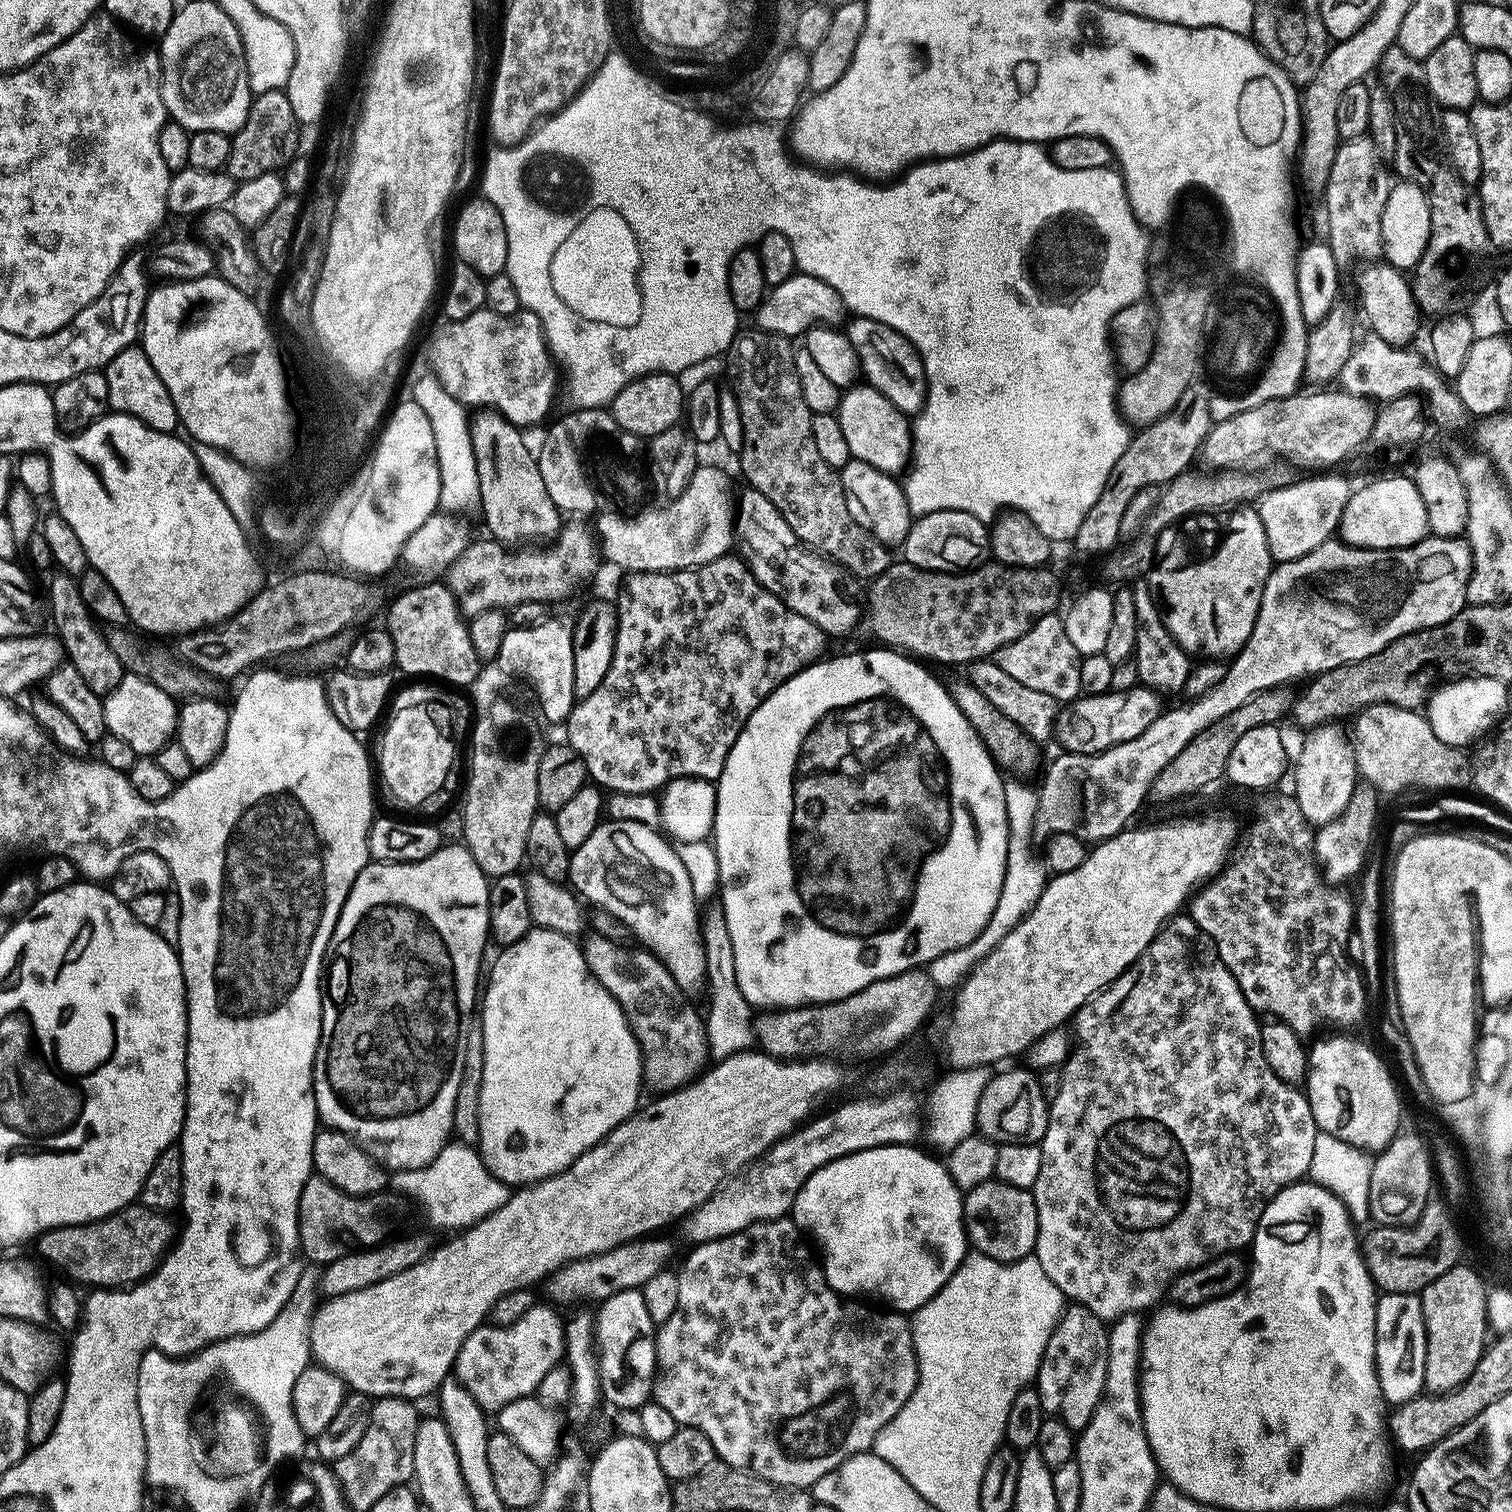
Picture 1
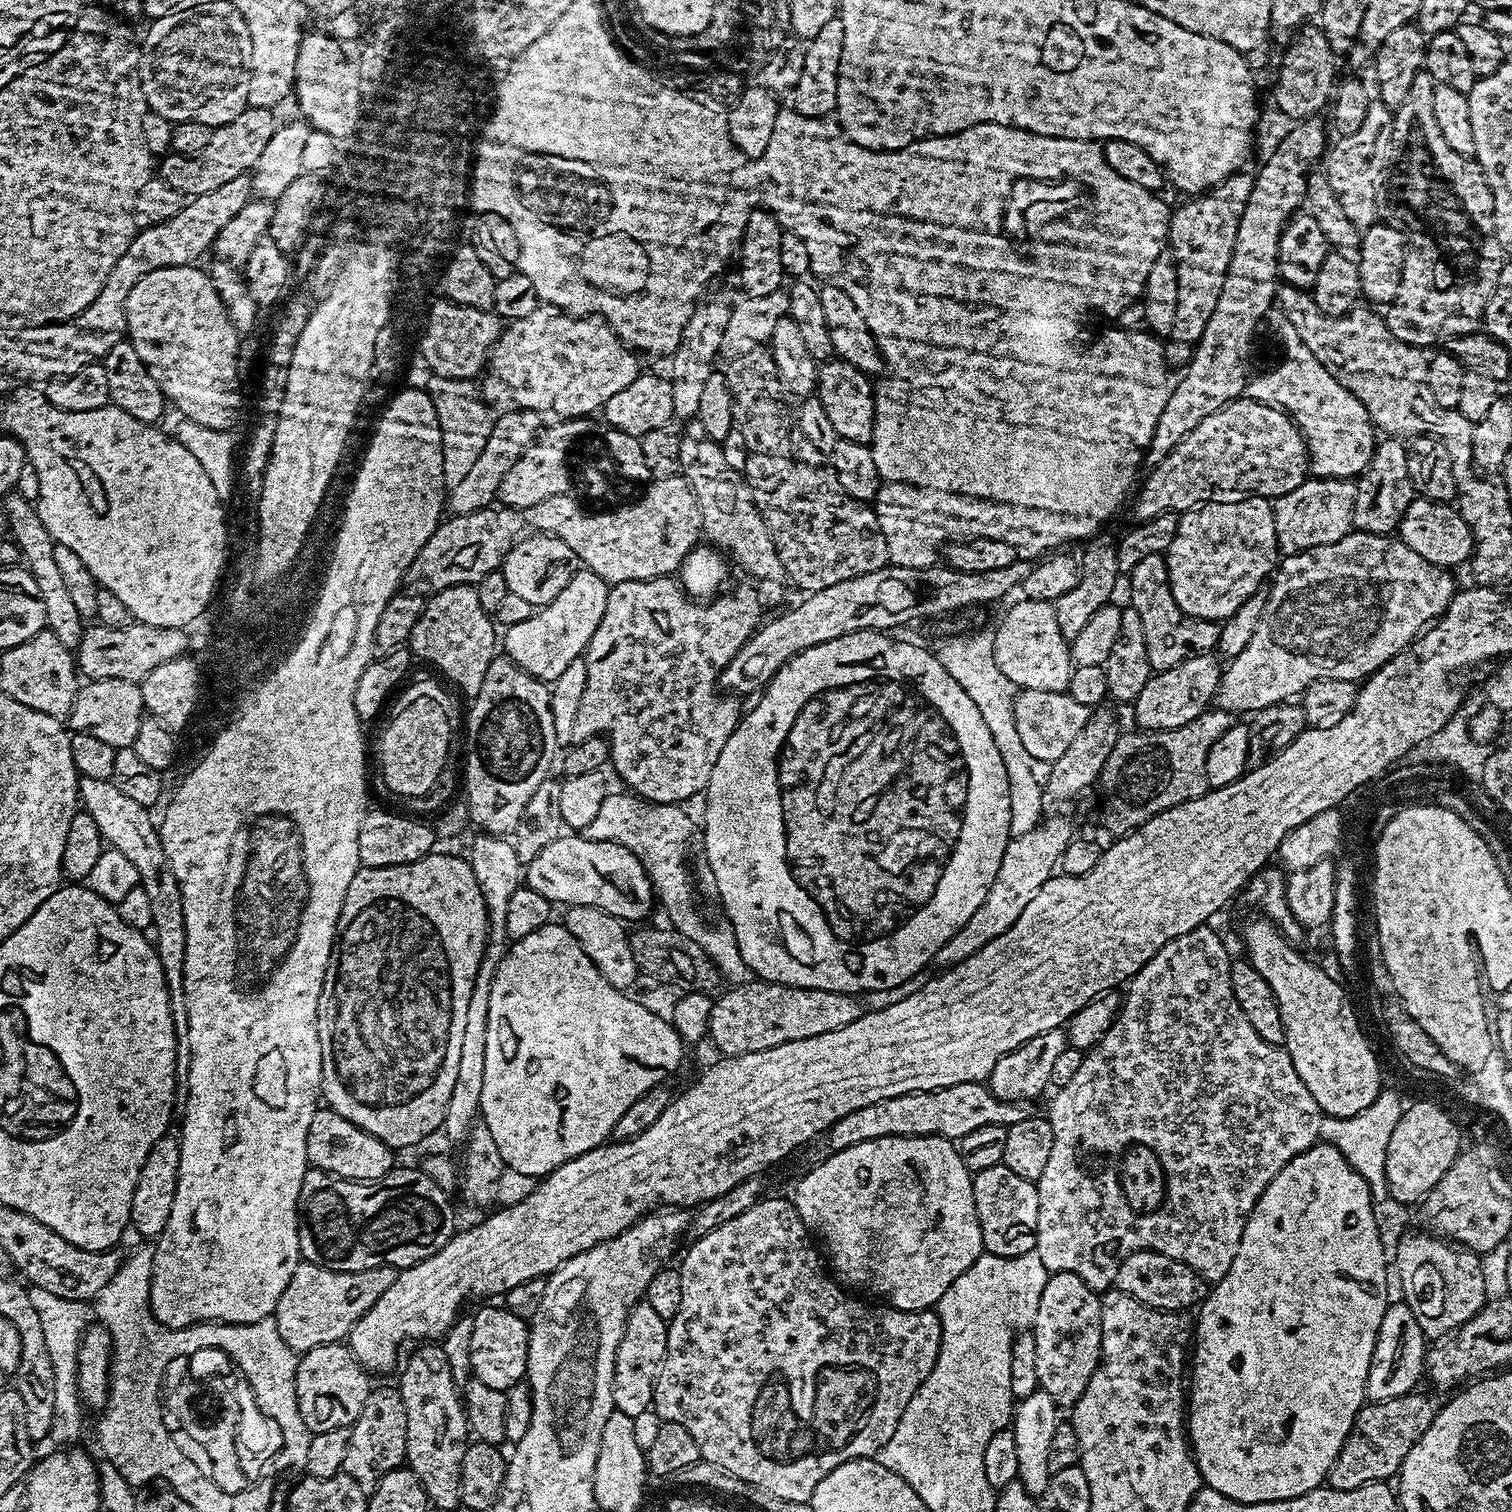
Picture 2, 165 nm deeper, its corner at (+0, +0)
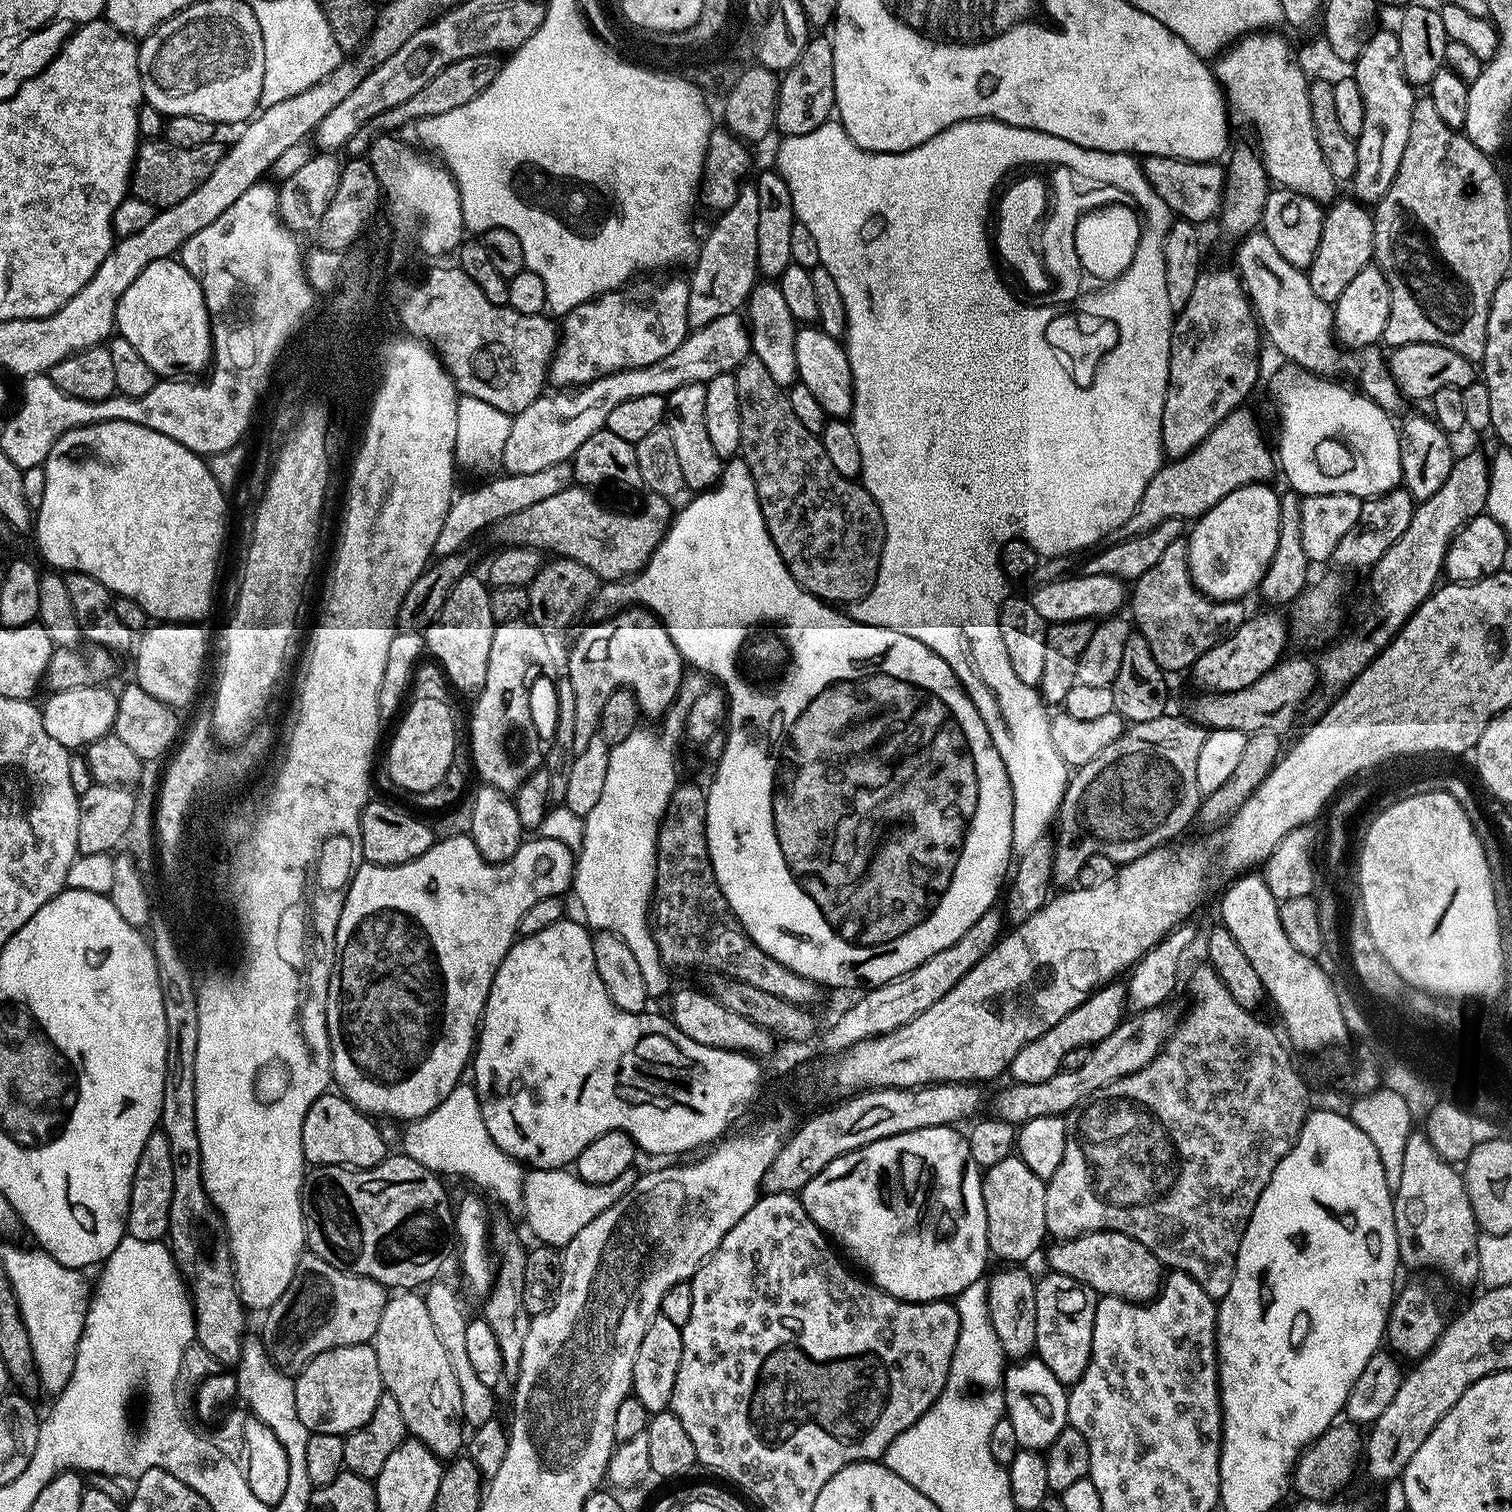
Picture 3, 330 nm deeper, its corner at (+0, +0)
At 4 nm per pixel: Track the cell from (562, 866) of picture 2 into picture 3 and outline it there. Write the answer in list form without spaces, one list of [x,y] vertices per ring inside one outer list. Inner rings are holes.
[[[471,835],[458,838],[446,838],[436,840],[418,858],[414,858],[405,864],[398,866],[386,866],[380,864],[361,863],[352,880],[348,884],[348,890],[344,893],[344,905],[342,914],[338,918],[338,930],[336,931],[336,961],[332,967],[332,977],[328,987],[326,998],[326,1026],[330,1038],[330,1050],[332,1051],[332,1078],[339,1095],[360,1109],[361,1112],[373,1118],[387,1118],[392,1122],[411,1122],[430,1114],[450,1090],[454,1090],[456,1084],[461,1083],[464,1067],[469,1067],[474,1056],[474,1045],[478,1040],[478,1029],[482,1023],[484,1003],[488,1001],[490,986],[494,982],[494,974],[498,974],[498,966],[502,958],[511,950],[512,945],[518,939],[522,914],[539,902],[542,898],[551,896],[563,897],[573,887],[574,852],[562,844],[552,841],[550,838],[528,838],[520,845],[508,860],[500,864],[491,864],[474,846]]]

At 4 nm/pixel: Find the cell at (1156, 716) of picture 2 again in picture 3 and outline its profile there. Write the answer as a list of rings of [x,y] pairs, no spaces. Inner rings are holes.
[[[1264,611],[1268,612],[1260,612],[1257,616],[1249,615],[1233,636],[1227,636],[1225,640],[1218,642],[1218,646],[1206,650],[1206,654],[1202,654],[1202,658],[1192,664],[1190,675],[1196,679],[1200,690],[1208,694],[1242,690],[1258,682],[1258,678],[1262,678],[1273,666],[1280,663],[1284,654],[1284,642],[1290,638],[1290,628],[1285,617],[1283,620],[1276,613],[1279,611]]]

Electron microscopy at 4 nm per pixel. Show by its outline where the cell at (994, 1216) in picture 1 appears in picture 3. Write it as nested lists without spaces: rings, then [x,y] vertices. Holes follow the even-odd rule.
[[[1013,1154],[1002,1158],[995,1166],[990,1166],[982,1176],[982,1202],[986,1206],[986,1238],[988,1239],[988,1251],[1000,1262],[1028,1262],[1036,1251],[1043,1249],[1048,1236],[1046,1226],[1046,1190],[1047,1183],[1026,1166],[1020,1157]]]

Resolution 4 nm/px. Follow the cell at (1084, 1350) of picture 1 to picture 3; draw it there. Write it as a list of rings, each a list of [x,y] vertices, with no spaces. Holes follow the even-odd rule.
[[[1049,1271],[1047,1275],[1039,1277],[1036,1286],[1035,1355],[1050,1366],[1050,1374],[1054,1374],[1058,1382],[1071,1386],[1082,1378],[1090,1362],[1098,1293],[1078,1278],[1054,1271]]]

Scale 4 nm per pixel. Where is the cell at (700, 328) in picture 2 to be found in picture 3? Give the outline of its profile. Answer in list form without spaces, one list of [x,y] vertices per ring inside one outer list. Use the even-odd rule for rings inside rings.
[[[755,183],[741,184],[734,206],[719,213],[715,219],[716,225],[702,240],[691,265],[688,322],[693,329],[714,322],[714,318],[722,318],[722,314],[740,312],[758,283],[758,190]]]

